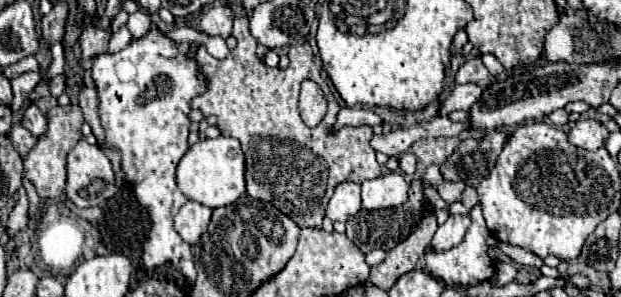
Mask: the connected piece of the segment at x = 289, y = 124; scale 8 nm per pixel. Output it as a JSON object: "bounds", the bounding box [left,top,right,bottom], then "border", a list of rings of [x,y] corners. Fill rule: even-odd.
{"bounds":[190,17,382,229],"border":[[[248,17],[234,19],[234,37],[238,39],[238,45],[234,51],[230,51],[230,55],[224,61],[214,59],[206,51],[204,45],[198,49],[198,53],[196,53],[198,71],[208,81],[208,87],[202,95],[198,95],[190,101],[190,107],[202,111],[204,117],[216,115],[220,133],[224,137],[234,137],[240,141],[240,147],[246,157],[246,197],[272,203],[278,211],[288,215],[300,229],[302,227],[322,229],[326,203],[330,201],[330,195],[334,193],[334,187],[338,183],[342,183],[342,181],[362,183],[366,179],[376,179],[382,175],[382,169],[376,161],[376,151],[370,147],[370,139],[374,135],[372,127],[368,127],[368,125],[342,127],[336,135],[328,133],[328,127],[332,123],[336,123],[340,105],[336,103],[330,87],[324,83],[321,69],[318,69],[318,65],[314,63],[314,53],[308,43],[290,47],[290,65],[288,65],[288,69],[282,71],[282,69],[266,67],[256,57],[258,44],[254,43],[254,37],[248,31]],[[304,79],[316,81],[324,89],[324,95],[328,99],[328,111],[326,111],[324,119],[318,123],[318,127],[306,127],[298,113],[298,91],[300,91],[300,83]]]}

